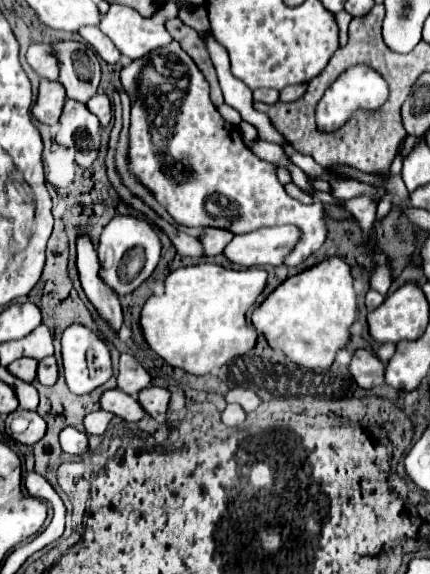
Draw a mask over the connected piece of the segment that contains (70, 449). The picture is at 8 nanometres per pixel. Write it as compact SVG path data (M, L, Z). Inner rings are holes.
M66 427L60 433L60 445L62 451L68 455L82 455L88 451L88 437L74 427Z

